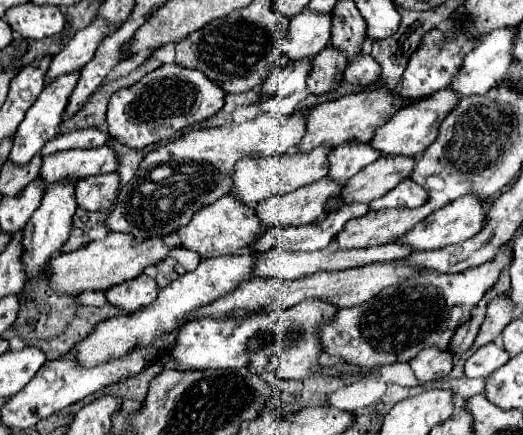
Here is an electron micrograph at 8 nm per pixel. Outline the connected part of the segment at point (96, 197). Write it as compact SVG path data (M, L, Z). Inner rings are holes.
M116 172L82 178L76 184L76 204L84 210L106 212L110 210L118 194L118 188L120 188L120 176Z

